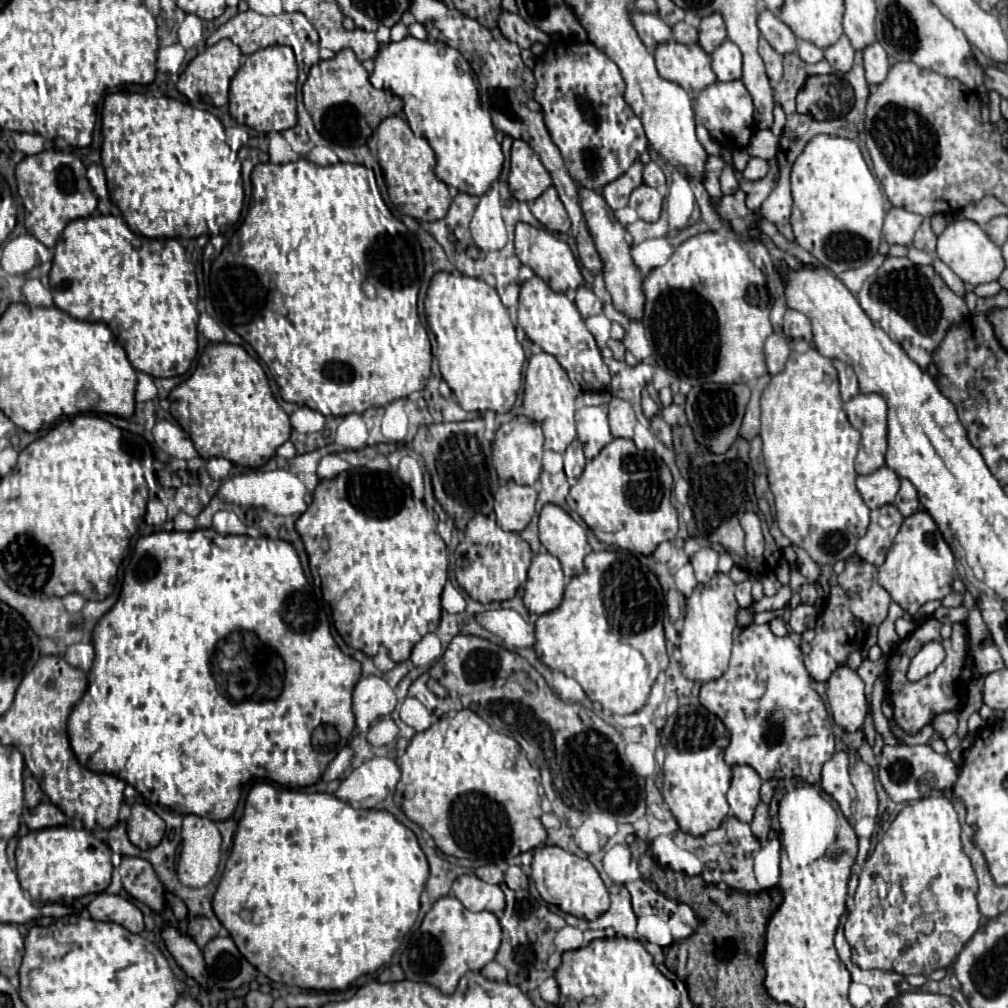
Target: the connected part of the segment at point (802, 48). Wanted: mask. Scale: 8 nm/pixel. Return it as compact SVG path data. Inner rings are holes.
M799 40L797 54L801 56L801 60L805 60L809 64L815 64L815 62L819 62L823 58L823 50L817 48L813 42L805 42L805 40Z

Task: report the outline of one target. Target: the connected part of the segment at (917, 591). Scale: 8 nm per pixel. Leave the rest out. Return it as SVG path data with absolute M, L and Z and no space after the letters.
M923 510L907 516L893 540L885 564L879 568L879 584L889 592L891 600L897 602L911 616L915 616L925 602L943 600L947 594L951 594L955 578L957 568L953 552L943 540L943 534L939 532L929 512Z

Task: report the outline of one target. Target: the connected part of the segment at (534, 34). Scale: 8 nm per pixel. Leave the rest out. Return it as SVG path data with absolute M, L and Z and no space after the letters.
M503 12L499 18L499 30L501 34L505 34L507 40L519 44L521 48L531 48L535 42L549 42L549 36L545 32L537 30L535 26L529 26L519 14Z

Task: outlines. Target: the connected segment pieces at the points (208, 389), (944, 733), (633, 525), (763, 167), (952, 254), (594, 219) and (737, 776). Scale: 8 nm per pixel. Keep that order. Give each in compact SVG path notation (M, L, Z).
M207 344L191 378L187 378L169 392L169 402L169 412L179 422L179 426L191 436L199 456L205 460L221 456L243 468L261 468L275 454L275 450L291 436L289 416L275 402L261 364L253 360L243 346L237 344Z
M945 712L945 714L939 714L935 720L933 720L933 728L935 728L935 732L943 738L943 740L947 740L951 734L955 734L955 730L957 730L957 716L955 716L955 712Z
M615 438L587 462L583 474L571 486L571 496L568 495L566 502L576 508L581 520L601 542L649 556L661 542L673 540L677 534L671 482L671 470L661 458L641 452L633 440Z
M751 158L749 164L747 164L747 168L745 168L745 172L743 172L743 178L755 182L755 180L765 178L767 170L769 170L769 164L767 164L765 160L761 160L761 158Z
M953 220L947 228L937 236L937 256L963 280L973 286L993 282L1001 276L1005 262L1001 248L997 248L989 236L981 230L981 226L973 220Z
M579 188L579 204L583 210L583 216L587 220L589 232L595 240L597 252L605 264L603 268L603 278L607 284L607 290L613 298L613 306L623 312L629 318L641 318L643 316L643 304L645 304L645 296L641 292L641 282L639 282L639 274L637 274L637 266L633 264L633 258L629 254L629 244L625 240L625 228L615 220L613 210L609 208L609 204L605 202L605 198L597 192L597 190L589 190L589 188Z
M747 764L733 766L733 778L727 792L727 800L731 806L731 814L737 816L741 822L753 820L753 810L759 802L759 788L761 778L757 770L753 770Z

